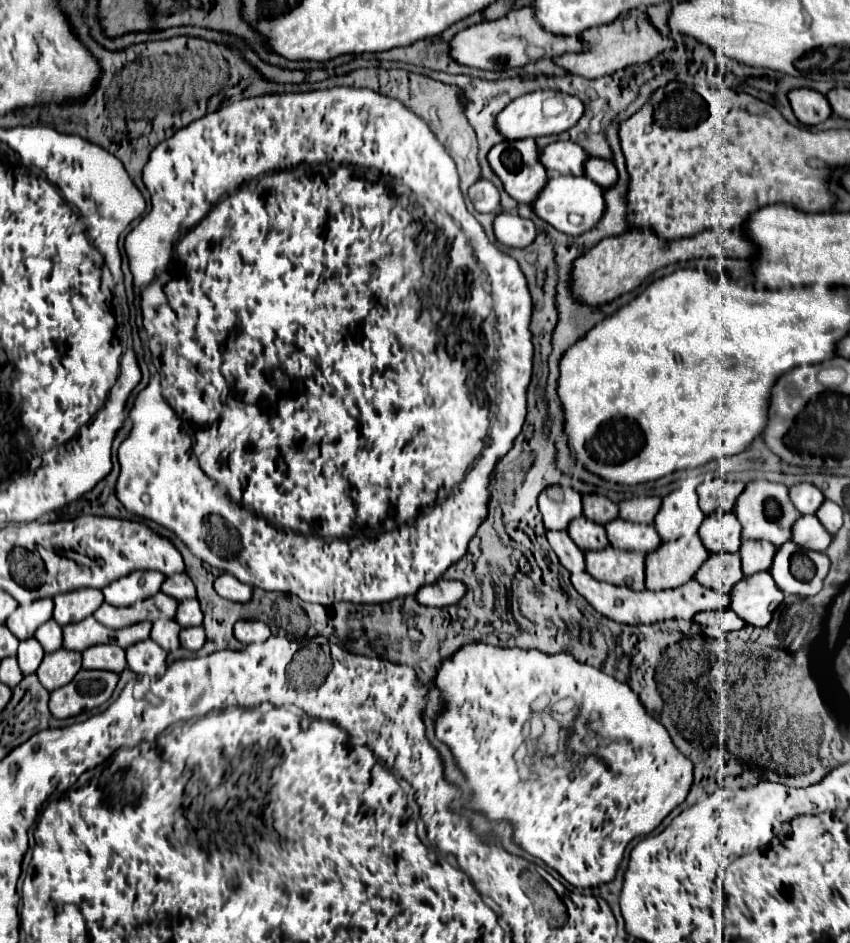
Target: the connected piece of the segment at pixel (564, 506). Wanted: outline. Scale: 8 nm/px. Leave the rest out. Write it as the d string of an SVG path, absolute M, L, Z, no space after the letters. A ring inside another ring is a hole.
M550 485L540 493L538 507L546 529L566 529L572 519L582 515L582 495L572 487Z

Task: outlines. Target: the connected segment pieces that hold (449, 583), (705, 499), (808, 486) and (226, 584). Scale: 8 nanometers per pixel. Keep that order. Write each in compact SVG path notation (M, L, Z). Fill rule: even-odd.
M440 579L432 585L422 587L416 593L416 599L426 607L448 607L456 605L466 595L466 591L468 587L458 579Z
M714 477L712 481L704 481L698 485L698 497L700 497L700 509L704 515L712 515L712 511L732 511L734 503L732 495L740 495L744 491L744 483L740 481L726 481L722 477ZM728 495L728 501L724 499Z
M796 483L790 487L790 501L794 503L794 507L806 515L806 513L816 513L816 509L822 505L824 495L820 489L816 489L812 483Z
M222 573L216 581L214 581L214 589L220 597L228 599L228 601L236 601L236 603L248 603L252 597L252 587L246 583L240 583L234 575L230 573Z

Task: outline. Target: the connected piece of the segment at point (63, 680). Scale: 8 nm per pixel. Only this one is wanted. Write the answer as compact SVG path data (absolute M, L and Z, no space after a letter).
M58 649L44 657L36 675L48 691L54 691L54 689L70 683L80 669L82 669L82 655L78 651Z

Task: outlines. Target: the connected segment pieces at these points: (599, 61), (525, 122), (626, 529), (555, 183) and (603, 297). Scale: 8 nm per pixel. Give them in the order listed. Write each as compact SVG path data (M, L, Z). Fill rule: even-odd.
M632 15L620 17L614 23L608 25L600 25L600 27L592 27L588 31L584 31L580 35L586 41L586 49L582 53L566 53L556 57L556 65L568 69L570 73L588 77L588 79L596 79L596 77L604 77L608 73L616 73L624 67L636 65L636 63L646 63L650 59L654 59L656 55L676 49L678 45L674 43L674 39L664 37L656 27L652 27L652 23L648 23L644 17L642 19L634 19ZM630 19L630 23L628 23Z
M534 91L534 93L528 93L528 95L522 95L518 99L514 99L498 117L496 117L496 127L500 127L500 133L506 137L506 139L526 139L526 137L542 137L542 135L554 135L554 133L564 133L568 131L570 127L574 127L580 117L584 115L584 103L574 97L574 95L566 95L564 101L566 101L566 111L556 115L556 117L544 117L542 115L542 101L546 97L552 97L556 95L556 91Z
M618 517L618 519L612 519L604 527L606 527L606 533L608 533L608 541L614 547L620 547L620 549L650 553L662 543L654 525L632 523L632 521L626 521L626 519Z
M554 175L548 181L548 187L538 195L538 199L534 201L534 211L538 213L538 217L542 217L546 223L550 223L554 229L578 237L590 229L596 227L596 223L604 217L606 213L606 199L604 199L604 189L594 183L588 177L574 177L574 175ZM570 213L580 213L584 215L584 223L582 225L572 225L568 221Z
M628 229L618 237L602 239L598 245L588 249L582 257L574 261L572 291L580 301L588 305L604 305L624 293L638 289L646 281L646 277L650 277L660 267L666 267L676 261L686 261L692 257L716 257L718 251L722 251L718 243L720 241L716 233L700 233L690 239L676 239L674 251L674 241L662 239L652 229Z

